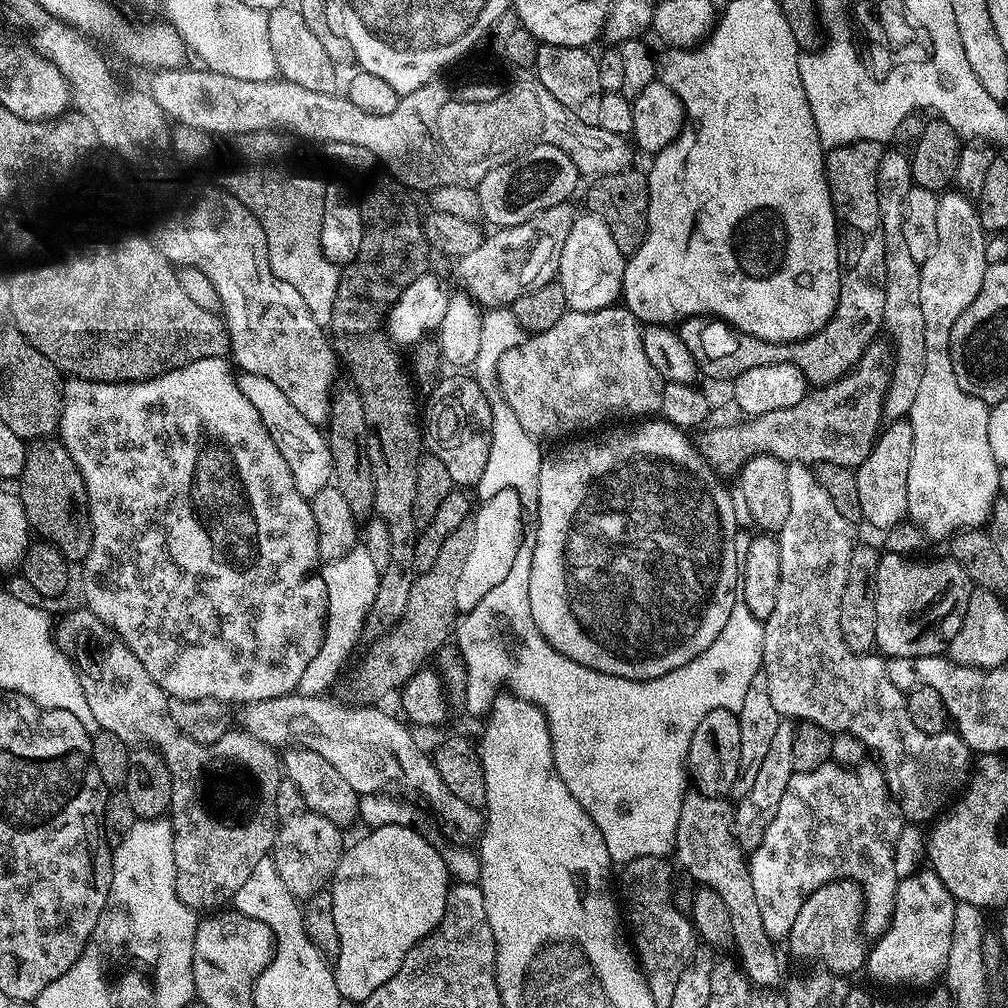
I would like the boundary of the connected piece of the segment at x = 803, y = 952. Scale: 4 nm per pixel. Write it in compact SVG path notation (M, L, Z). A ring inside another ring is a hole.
M835 880L833 883L822 886L818 890L814 890L802 902L802 910L798 910L798 918L794 918L794 926L790 926L790 934L786 937L786 945L800 960L821 960L824 966L832 966L828 964L860 964L863 965L866 960L866 946L864 948L862 941L862 911L864 907L864 892L861 891L859 885L851 880Z

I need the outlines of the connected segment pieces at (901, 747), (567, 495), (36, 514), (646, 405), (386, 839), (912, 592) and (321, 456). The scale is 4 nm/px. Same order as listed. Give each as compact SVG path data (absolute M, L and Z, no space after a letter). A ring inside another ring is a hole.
M789 463L786 486L790 489L790 514L786 517L786 526L782 526L778 534L782 554L778 599L774 601L770 618L764 621L762 674L766 678L766 690L770 690L770 702L774 702L774 710L778 710L781 717L817 724L833 734L845 731L847 724L844 723L852 716L851 733L861 740L865 749L880 751L880 758L884 762L882 770L889 787L898 795L898 803L905 817L912 822L931 821L967 785L970 749L962 737L952 730L933 736L922 734L922 730L910 722L905 689L890 682L885 661L876 654L854 653L843 642L839 612L854 547L853 521L838 514L838 506L830 502L830 494L822 490L815 471L809 465Z
M648 418L643 422L633 424L636 424L633 428L624 428L621 432L608 432L601 440L588 440L592 438L573 439L571 442L563 445L565 448L557 456L545 455L541 459L538 489L546 490L548 488L548 504L544 504L540 508L540 521L536 524L536 545L533 546L532 553L530 553L532 567L526 575L528 577L530 614L534 618L534 626L538 626L538 630L542 634L542 638L546 638L549 648L558 650L558 654L562 654L590 670L598 670L602 674L614 674L615 676L630 678L631 680L653 680L662 674L670 674L670 670L678 670L678 666L686 666L686 662L698 658L698 654L702 654L702 650L706 650L706 646L710 646L710 642L714 642L714 638L718 638L718 634L722 634L722 626L726 626L726 618L730 618L730 610L734 610L734 606L738 602L738 581L742 576L742 564L738 559L738 548L736 552L736 508L732 505L732 496L720 485L723 483L721 483L716 473L706 463L704 457L700 455L693 441L691 444L684 437L687 435L681 429L676 428L663 418Z
M45 438L43 440L33 440L27 445L25 454L25 465L22 466L21 474L18 477L18 495L22 506L26 510L28 527L33 533L36 532L41 541L53 544L58 551L64 555L64 559L69 562L83 562L86 554L92 548L92 523L88 517L88 495L82 474L70 458L66 446L61 444L59 439Z
M623 306L597 312L564 312L550 330L529 335L510 350L500 353L496 361L496 383L514 418L522 422L522 430L540 442L563 441L577 434L591 433L588 432L591 428L606 423L611 416L651 417L659 413L664 389L654 366L650 366L650 358L646 358L642 325L633 312Z
M381 824L368 830L357 844L349 843L340 856L330 881L333 896L335 925L338 926L340 949L334 958L336 985L344 998L372 999L374 990L402 966L406 954L422 938L426 938L438 926L446 910L446 898L450 887L447 859L420 832L403 824Z
M885 551L883 555L880 557L880 561L878 562L878 574L877 574L877 598L875 599L875 605L877 610L877 636L876 636L876 645L875 647L879 649L881 653L885 657L891 658L897 656L898 658L922 658L923 656L944 656L948 650L948 643L952 641L954 638L954 634L958 634L958 630L962 630L962 618L966 618L966 606L970 602L970 594L974 590L974 585L972 583L972 579L966 574L966 570L962 570L962 566L957 560L951 558L945 558L945 560L916 560L920 558L913 558L911 555L899 556L896 552Z
M243 373L239 377L240 389L254 410L262 418L266 430L274 438L282 458L286 458L286 466L290 466L290 474L294 478L294 486L298 486L298 494L309 498L317 496L323 488L333 483L332 455L327 435L317 425L308 421L301 412L290 403L290 398L270 382L270 378L262 378L262 374Z

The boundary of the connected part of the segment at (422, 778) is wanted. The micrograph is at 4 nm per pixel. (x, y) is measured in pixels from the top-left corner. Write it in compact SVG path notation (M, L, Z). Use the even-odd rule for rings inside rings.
M289 694L241 704L238 708L239 727L246 734L258 738L258 742L266 742L277 750L303 750L326 758L326 762L330 762L330 766L350 782L357 794L383 793L387 784L404 776L405 786L417 788L454 827L473 834L481 831L481 809L466 806L462 798L454 798L446 782L442 782L433 757L420 752L412 737L413 729L403 719L395 720L380 706L353 706L328 699L327 695Z

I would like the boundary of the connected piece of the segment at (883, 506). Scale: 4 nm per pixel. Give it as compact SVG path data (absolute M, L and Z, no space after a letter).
M907 418L891 421L872 445L866 462L855 469L858 482L858 502L862 502L863 523L887 530L905 523L908 516L906 478L910 474L910 454L914 451L914 430Z

